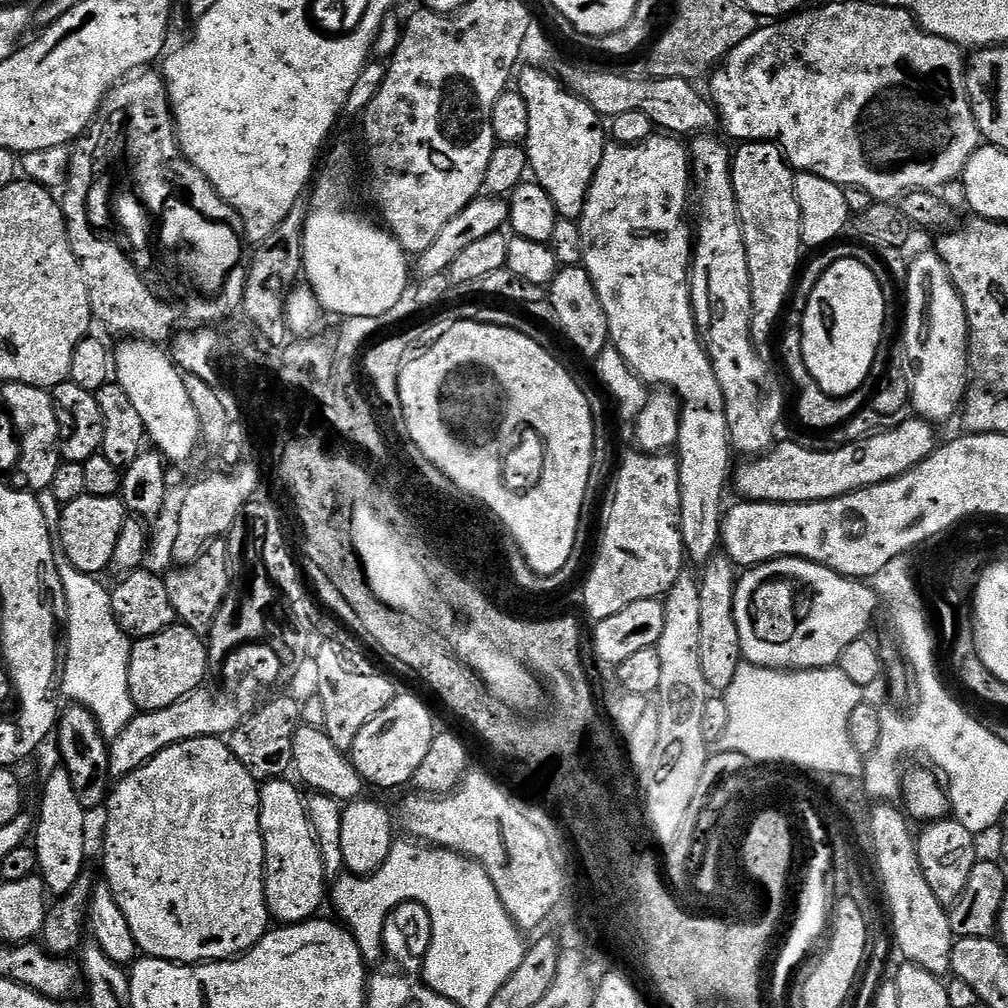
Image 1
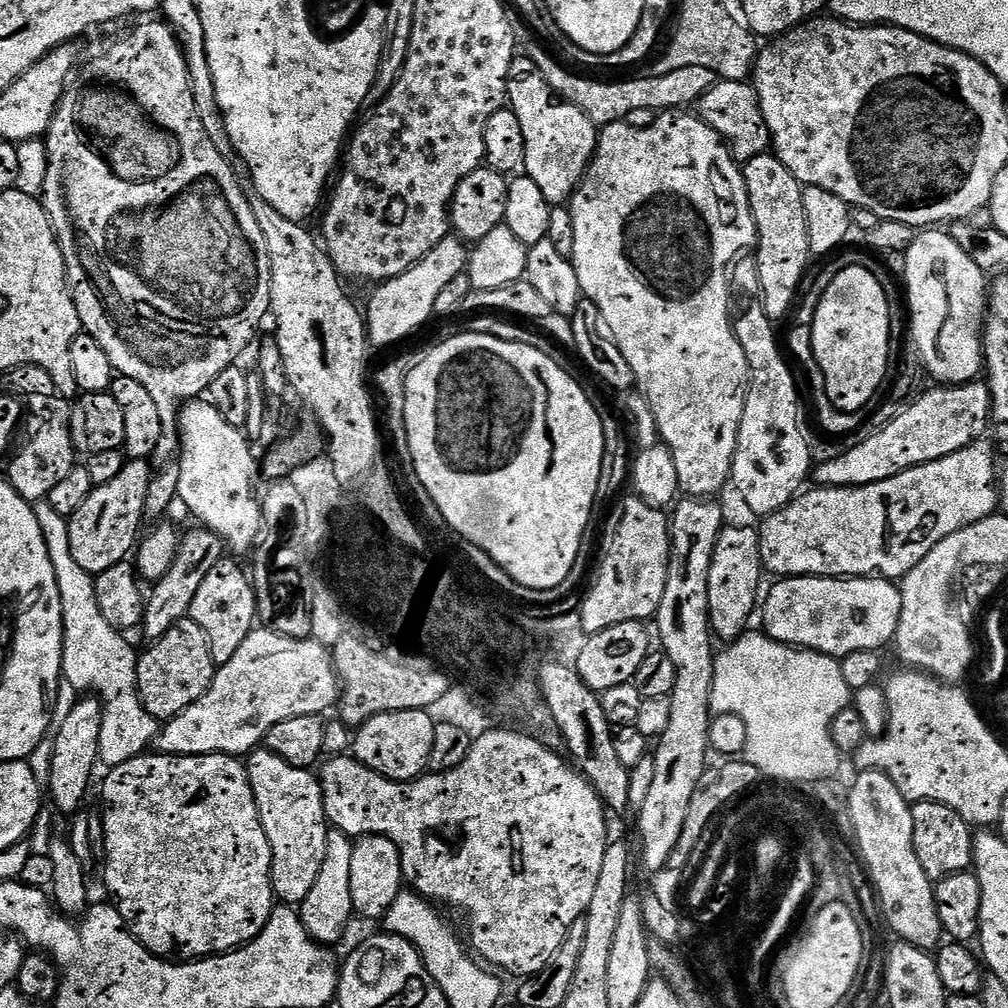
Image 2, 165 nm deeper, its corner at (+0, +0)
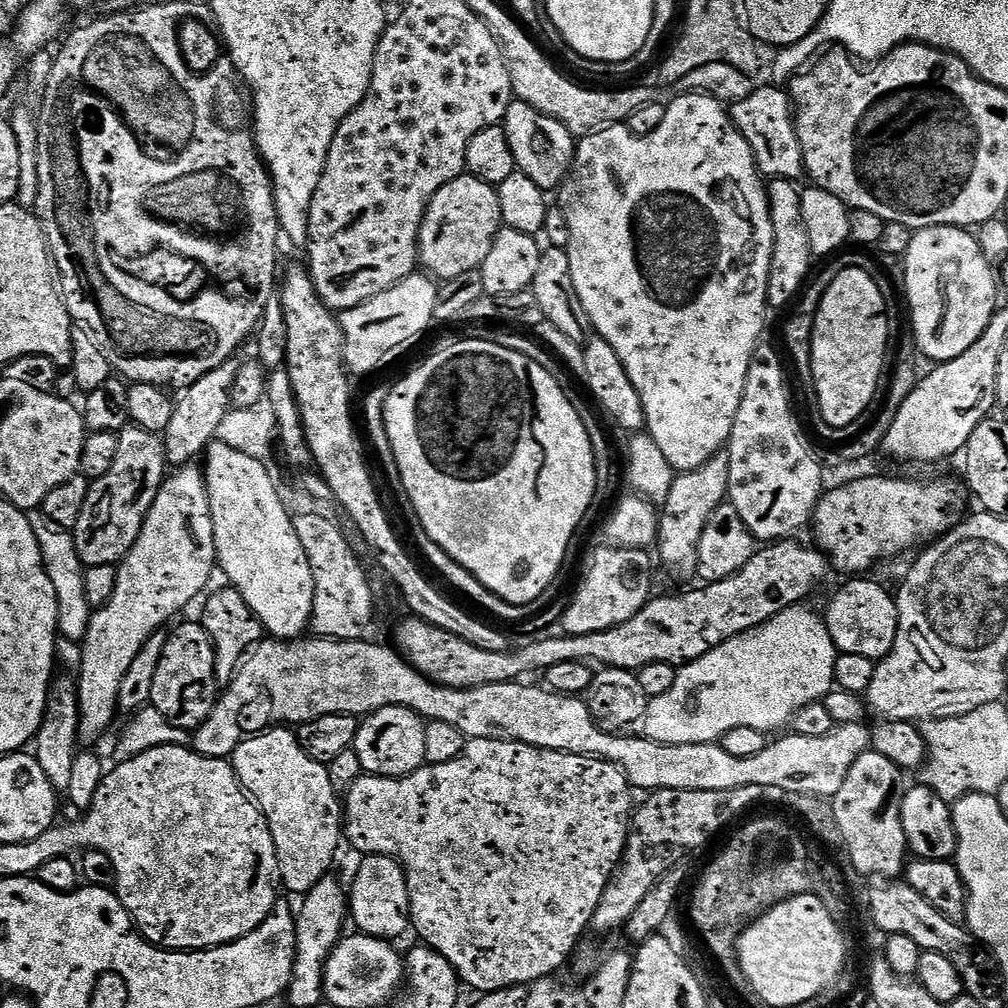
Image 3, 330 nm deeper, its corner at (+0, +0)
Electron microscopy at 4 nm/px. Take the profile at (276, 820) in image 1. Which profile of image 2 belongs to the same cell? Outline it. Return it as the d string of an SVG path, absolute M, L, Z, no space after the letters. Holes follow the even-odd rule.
M267 750L253 751L247 757L246 767L262 830L272 851L272 890L275 899L284 906L299 906L306 894L310 894L310 886L314 886L318 870L322 870L326 838L330 831L328 817L324 815L320 781L309 769L290 766L290 762Z

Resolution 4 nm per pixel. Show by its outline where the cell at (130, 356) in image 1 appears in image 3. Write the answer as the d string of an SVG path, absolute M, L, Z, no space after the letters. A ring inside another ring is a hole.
M219 442L208 445L202 471L208 487L210 514L214 522L216 563L219 571L224 571L224 576L228 579L225 581L235 588L238 594L242 594L242 598L246 598L246 606L250 606L250 610L260 620L260 625L269 637L285 642L301 639L312 623L314 574L310 570L306 550L296 537L293 517L284 508L281 493L276 493L277 481L268 473L264 462L255 461L249 455L234 450L234 446Z

